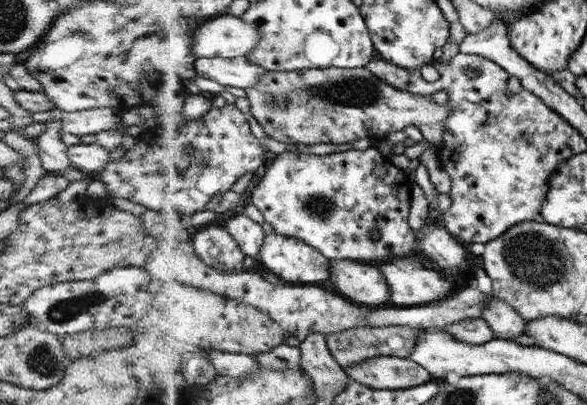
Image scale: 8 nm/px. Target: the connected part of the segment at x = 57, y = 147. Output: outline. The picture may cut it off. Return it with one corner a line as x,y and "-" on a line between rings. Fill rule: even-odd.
62,120
44,123
45,130
37,136
35,142
40,160
46,174
63,175
65,169
72,168
68,156
68,147
61,141

